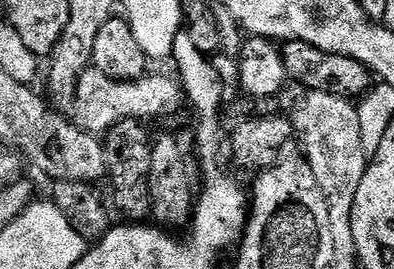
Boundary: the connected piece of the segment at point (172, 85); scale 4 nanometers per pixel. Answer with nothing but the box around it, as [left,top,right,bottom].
[73,67,185,135]

